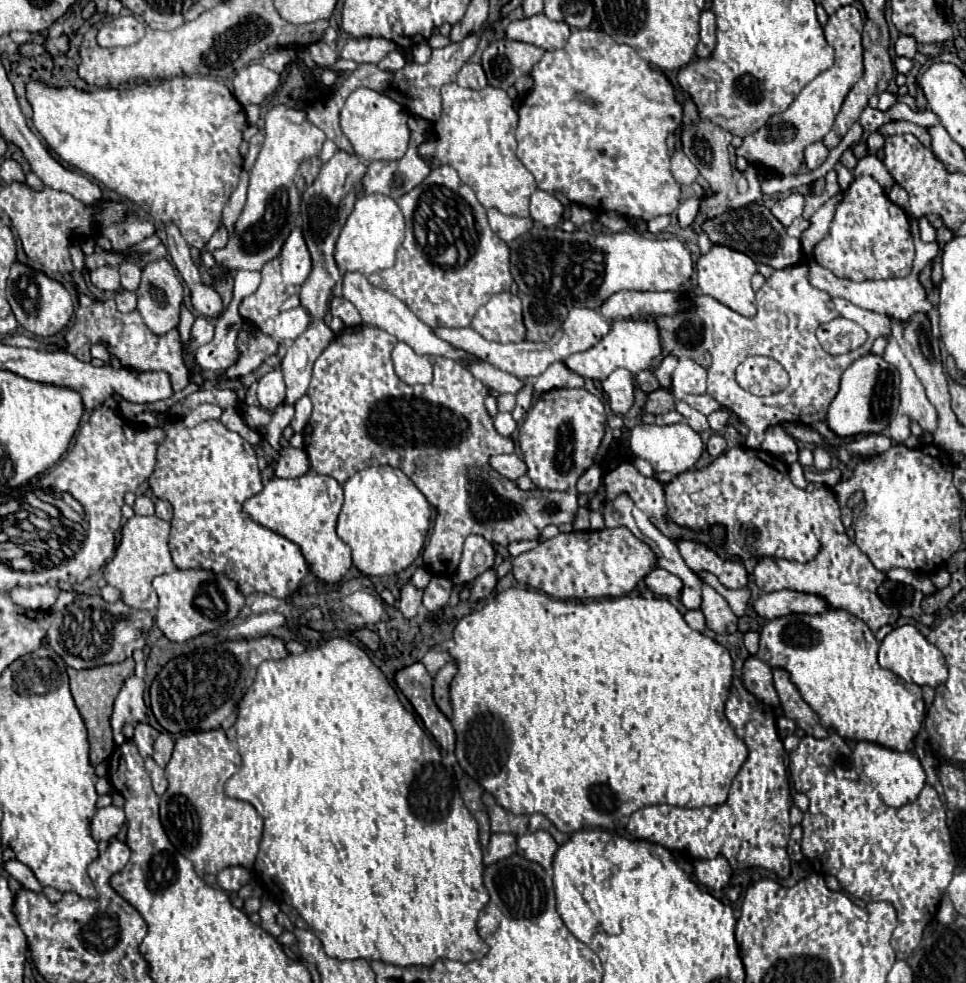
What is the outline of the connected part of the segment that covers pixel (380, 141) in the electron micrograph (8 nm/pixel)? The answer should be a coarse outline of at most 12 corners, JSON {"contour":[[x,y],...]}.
{"contour":[[355,89],[341,129],[363,161],[395,161],[409,147],[407,111]]}

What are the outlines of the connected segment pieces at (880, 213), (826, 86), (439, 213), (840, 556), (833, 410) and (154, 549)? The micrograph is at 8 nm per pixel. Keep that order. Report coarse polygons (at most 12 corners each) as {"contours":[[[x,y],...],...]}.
{"contours":[[[871,175],[843,191],[819,265],[907,277],[909,219]],[[857,7],[829,17],[831,69],[735,149],[757,169],[795,175],[863,75]],[[449,165],[399,197],[397,263],[367,279],[429,327],[513,283],[507,243]],[[823,529],[809,563],[759,559],[765,593],[819,595],[871,631],[899,611],[877,593],[887,575],[847,535]],[[863,355],[827,411],[839,437],[881,433],[897,415],[899,373]],[[133,515],[105,565],[123,603],[153,611],[153,577],[175,571],[171,525]]]}

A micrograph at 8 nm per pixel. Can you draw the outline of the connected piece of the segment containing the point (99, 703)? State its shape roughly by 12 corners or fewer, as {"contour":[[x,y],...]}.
{"contour":[[135,661],[67,669],[91,763],[115,747],[109,717]]}

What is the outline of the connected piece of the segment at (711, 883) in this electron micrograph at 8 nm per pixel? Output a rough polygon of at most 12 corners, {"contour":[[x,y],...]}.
{"contour":[[723,855],[693,861],[698,883],[721,891],[731,883],[732,868]]}

